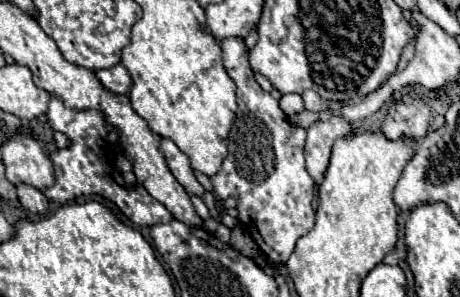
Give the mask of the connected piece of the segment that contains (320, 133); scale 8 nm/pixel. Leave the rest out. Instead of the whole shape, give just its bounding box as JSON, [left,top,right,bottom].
[304,115,352,185]

